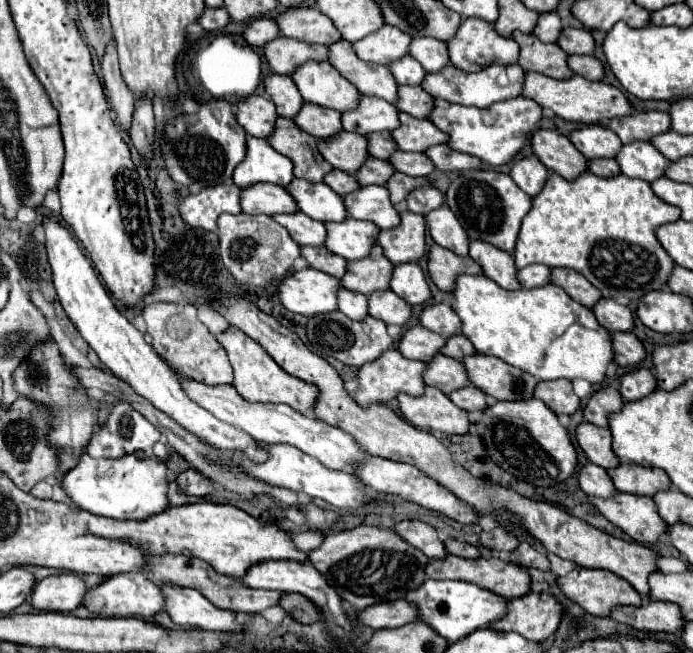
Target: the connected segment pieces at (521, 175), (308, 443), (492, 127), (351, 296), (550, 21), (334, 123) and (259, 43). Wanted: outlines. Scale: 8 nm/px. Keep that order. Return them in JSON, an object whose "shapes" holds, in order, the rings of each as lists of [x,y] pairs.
{"shapes":[[[[531,155],[531,157],[525,157],[513,165],[511,177],[527,195],[535,197],[545,187],[549,171],[535,155]]],[[[177,375],[177,379],[181,383],[181,389],[189,395],[191,401],[201,405],[209,413],[213,413],[217,419],[249,433],[257,441],[289,443],[289,445],[293,445],[301,451],[309,453],[311,457],[319,459],[329,469],[347,469],[347,467],[359,463],[367,455],[355,443],[355,439],[349,437],[345,431],[341,431],[337,427],[331,427],[331,425],[327,425],[319,419],[313,419],[309,415],[301,415],[301,413],[293,411],[289,405],[283,405],[283,403],[251,403],[251,401],[243,399],[233,385],[211,387],[211,385],[199,383],[195,379],[183,379],[181,375]]],[[[525,95],[495,103],[489,109],[463,107],[435,99],[435,109],[431,115],[431,121],[451,137],[449,145],[455,151],[475,155],[487,165],[509,163],[527,145],[533,133],[541,129],[541,119],[543,119],[543,107]]],[[[349,289],[339,291],[339,311],[353,321],[363,321],[369,315],[369,299]]],[[[557,13],[541,15],[535,27],[535,37],[539,37],[543,43],[557,43],[561,37],[561,31],[563,31],[563,25]]],[[[305,103],[301,113],[297,113],[297,117],[293,121],[305,133],[309,133],[317,139],[329,139],[329,137],[337,135],[339,131],[343,131],[339,111],[327,109],[327,107],[321,107],[321,105],[313,105],[313,103]]],[[[255,19],[243,31],[243,37],[251,47],[265,47],[269,41],[281,37],[281,31],[273,19]]]]}

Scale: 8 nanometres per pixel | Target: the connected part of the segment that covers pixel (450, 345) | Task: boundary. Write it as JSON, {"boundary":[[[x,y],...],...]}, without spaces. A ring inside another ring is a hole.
{"boundary":[[[455,335],[455,337],[447,339],[447,343],[445,343],[445,347],[441,349],[441,353],[449,355],[449,357],[453,357],[453,359],[457,359],[457,361],[463,361],[465,357],[475,355],[477,351],[475,351],[473,343],[469,343],[469,339],[467,339],[465,335]]]}

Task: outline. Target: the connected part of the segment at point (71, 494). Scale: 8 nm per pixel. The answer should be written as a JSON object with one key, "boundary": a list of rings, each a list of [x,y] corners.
{"boundary":[[[83,453],[77,467],[69,469],[59,479],[59,487],[79,509],[85,509],[93,515],[103,515],[113,519],[137,519],[137,521],[143,521],[153,513],[161,513],[167,507],[167,483],[169,483],[167,467],[165,463],[153,459],[153,455],[149,455],[147,459],[137,459],[135,455],[123,455],[119,459],[93,459],[87,453]]]}

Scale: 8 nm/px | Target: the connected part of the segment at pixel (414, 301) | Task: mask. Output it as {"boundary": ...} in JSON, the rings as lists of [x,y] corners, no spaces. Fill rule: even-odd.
{"boundary":[[[417,263],[395,265],[391,291],[395,291],[409,305],[423,305],[423,303],[429,303],[431,299],[431,289],[427,285],[425,273]]]}

